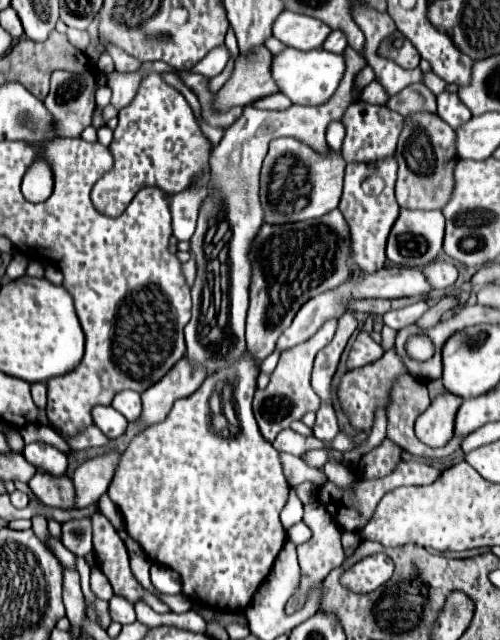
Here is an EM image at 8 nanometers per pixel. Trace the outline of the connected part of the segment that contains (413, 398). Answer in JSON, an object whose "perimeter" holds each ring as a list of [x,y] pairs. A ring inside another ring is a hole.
{"perimeter":[[[404,375],[404,377],[400,377],[400,379],[396,381],[392,393],[394,393],[394,395],[392,395],[392,401],[390,401],[390,405],[388,405],[388,439],[392,439],[396,445],[400,445],[402,449],[406,449],[406,451],[412,453],[414,457],[446,457],[446,455],[454,453],[454,451],[460,447],[462,441],[454,437],[446,447],[442,447],[442,449],[430,449],[430,447],[426,447],[424,443],[420,443],[418,437],[414,435],[414,421],[416,421],[418,415],[420,415],[424,409],[428,409],[428,405],[430,405],[428,389],[426,389],[426,385],[422,385],[422,381],[412,379],[410,375]]]}

